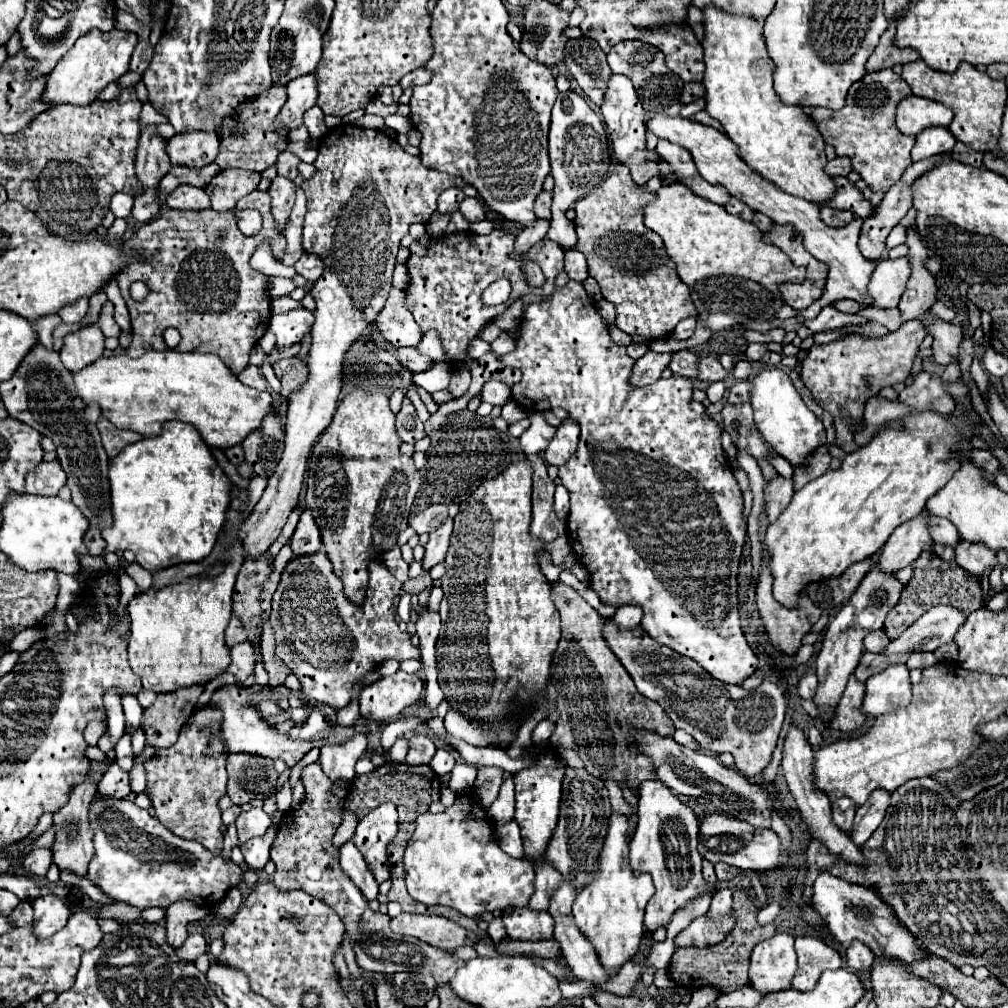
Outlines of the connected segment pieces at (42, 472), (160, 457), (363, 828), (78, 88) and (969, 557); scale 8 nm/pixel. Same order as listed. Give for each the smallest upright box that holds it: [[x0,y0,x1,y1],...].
[[26,461,66,497],[102,421,232,571],[352,803,398,883],[40,29,138,107],[954,539,998,577]]

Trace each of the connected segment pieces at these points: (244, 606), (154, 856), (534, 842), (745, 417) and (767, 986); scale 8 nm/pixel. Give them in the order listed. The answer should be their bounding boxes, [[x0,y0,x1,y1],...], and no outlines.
[[234,557,272,641],[88,795,242,909],[514,753,564,863],[722,381,768,459],[750,933,796,993]]

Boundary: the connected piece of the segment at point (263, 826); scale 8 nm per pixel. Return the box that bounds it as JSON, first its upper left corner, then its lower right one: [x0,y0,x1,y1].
[236,807,272,843]

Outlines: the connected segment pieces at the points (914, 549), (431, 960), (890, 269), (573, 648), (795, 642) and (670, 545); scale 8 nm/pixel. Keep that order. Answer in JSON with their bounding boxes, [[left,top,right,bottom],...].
[[878,513,932,575],[272,765,464,985],[868,257,912,307],[550,583,676,789],[756,555,820,655],[500,281,758,685]]

